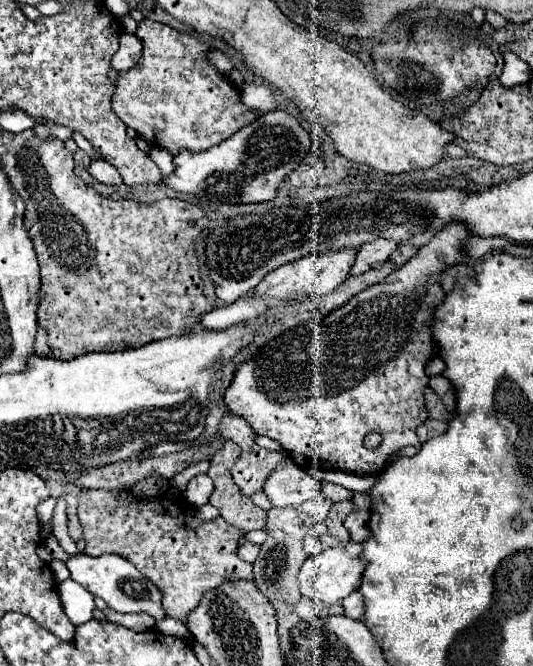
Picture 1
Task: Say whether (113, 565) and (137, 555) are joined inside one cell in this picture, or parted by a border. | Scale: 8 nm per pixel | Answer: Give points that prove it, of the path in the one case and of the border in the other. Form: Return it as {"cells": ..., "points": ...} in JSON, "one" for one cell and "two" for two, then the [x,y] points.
{"cells":"two","points":[[83,553],[94,557],[116,554],[131,562],[141,574],[144,574],[161,591],[161,602],[166,617]]}

